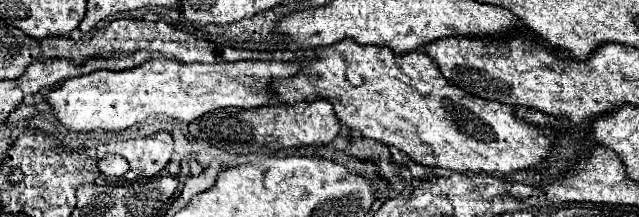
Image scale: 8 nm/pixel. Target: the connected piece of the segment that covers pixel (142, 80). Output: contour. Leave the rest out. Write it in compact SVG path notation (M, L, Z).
M156 56L132 70L96 70L88 76L68 78L58 88L48 90L46 100L60 124L70 132L92 132L96 128L118 132L156 116L192 122L216 108L238 106L256 108L268 104L272 96L268 84L274 78L292 76L302 62L218 62L218 64L180 64L174 59Z

